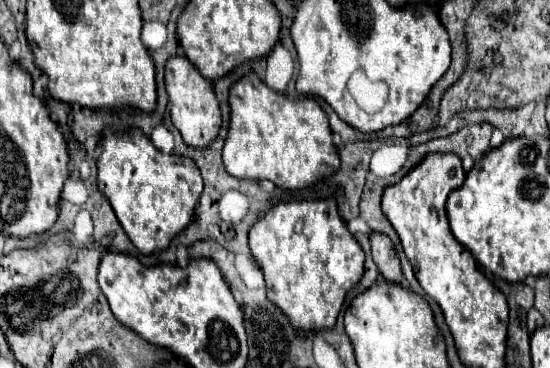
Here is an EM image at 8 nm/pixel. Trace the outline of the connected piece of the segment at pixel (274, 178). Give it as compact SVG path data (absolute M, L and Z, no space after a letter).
M250 70L232 84L228 104L230 126L222 150L228 174L248 180L270 180L284 190L302 190L340 168L328 118L316 100L288 98L266 86Z

